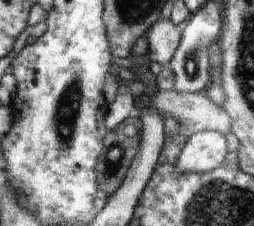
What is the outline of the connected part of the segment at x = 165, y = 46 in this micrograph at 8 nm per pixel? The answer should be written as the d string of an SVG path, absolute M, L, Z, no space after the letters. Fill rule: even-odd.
M170 19L159 20L147 33L148 50L146 57L149 61L168 67L180 41L180 29Z

